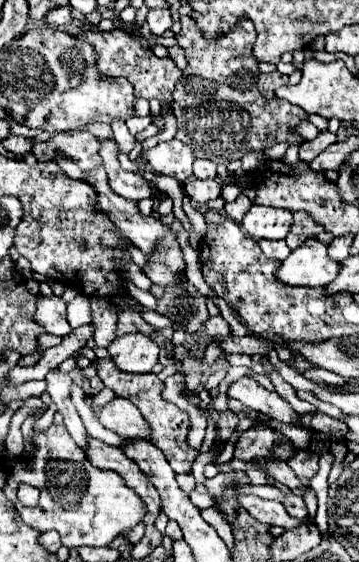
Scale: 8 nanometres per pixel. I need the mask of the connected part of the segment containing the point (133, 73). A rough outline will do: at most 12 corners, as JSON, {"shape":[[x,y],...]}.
{"shape":[[124,30],[82,32],[98,70],[140,98],[172,102],[182,70]]}

